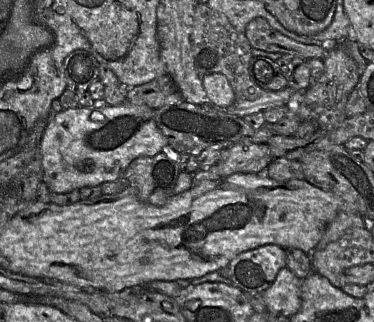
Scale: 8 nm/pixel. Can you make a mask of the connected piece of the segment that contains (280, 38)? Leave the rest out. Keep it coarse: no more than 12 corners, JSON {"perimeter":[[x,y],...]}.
{"perimeter":[[262,17],[251,20],[245,37],[252,48],[323,59],[321,46],[293,40]]}

